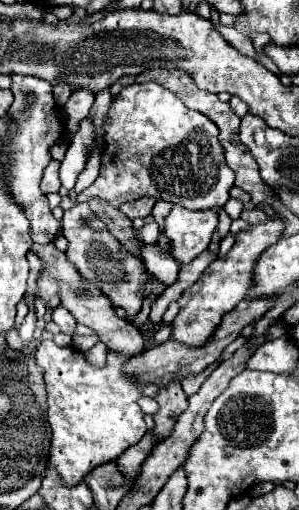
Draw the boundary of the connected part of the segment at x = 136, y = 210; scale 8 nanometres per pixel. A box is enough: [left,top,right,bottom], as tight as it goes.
[119,198,155,220]

